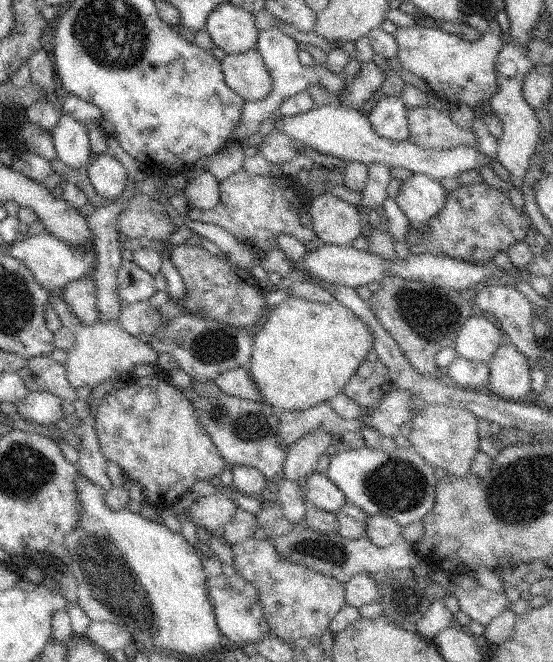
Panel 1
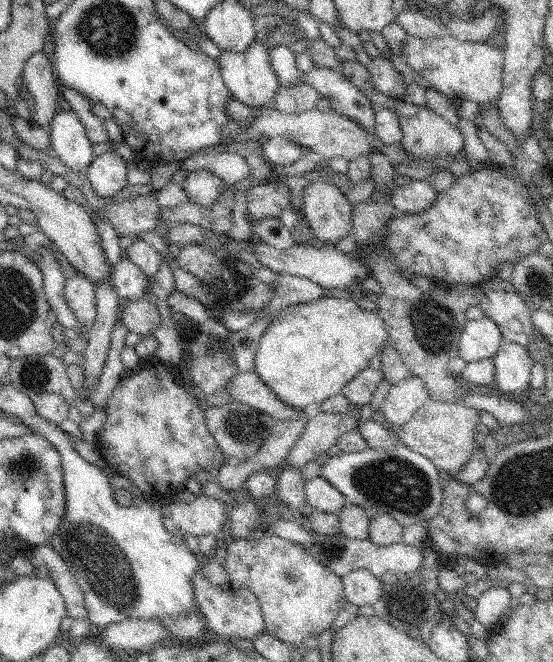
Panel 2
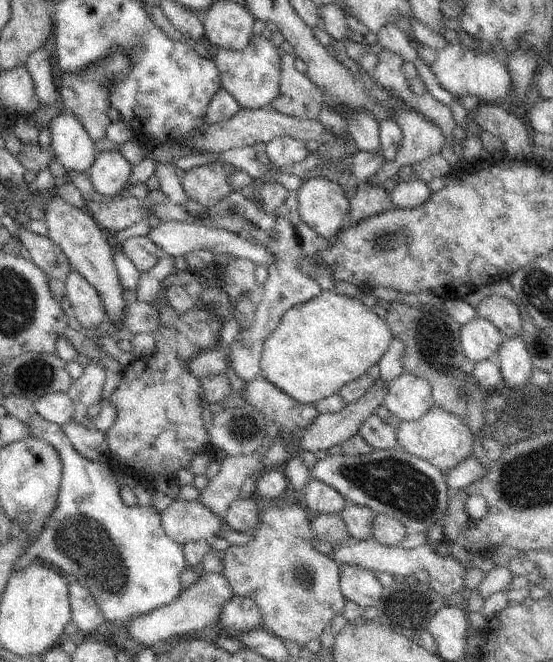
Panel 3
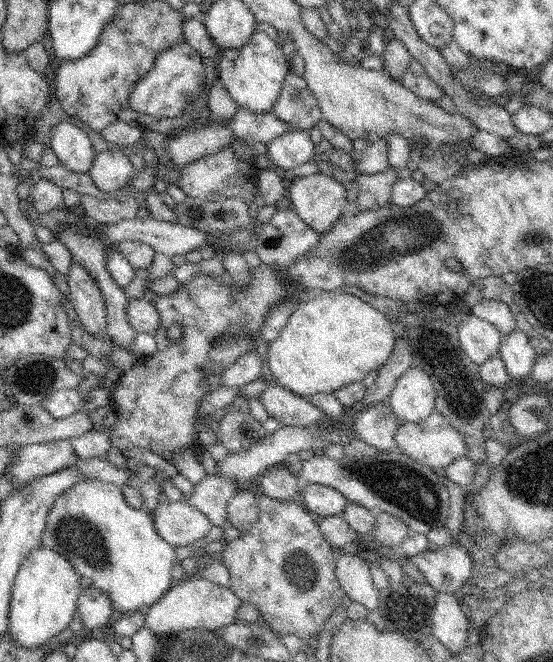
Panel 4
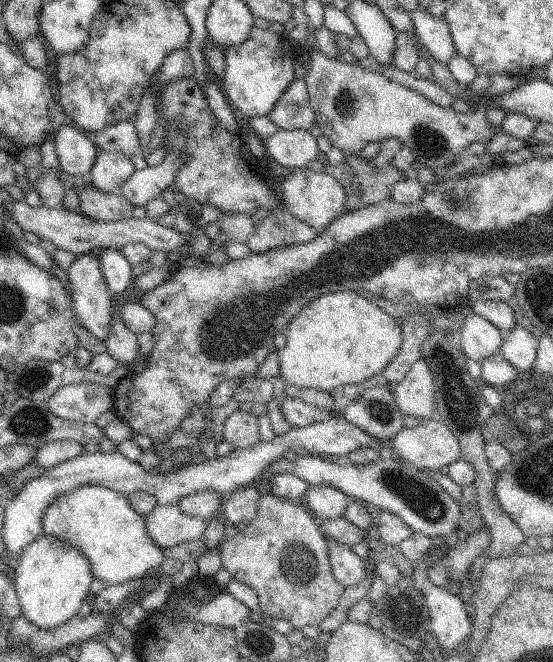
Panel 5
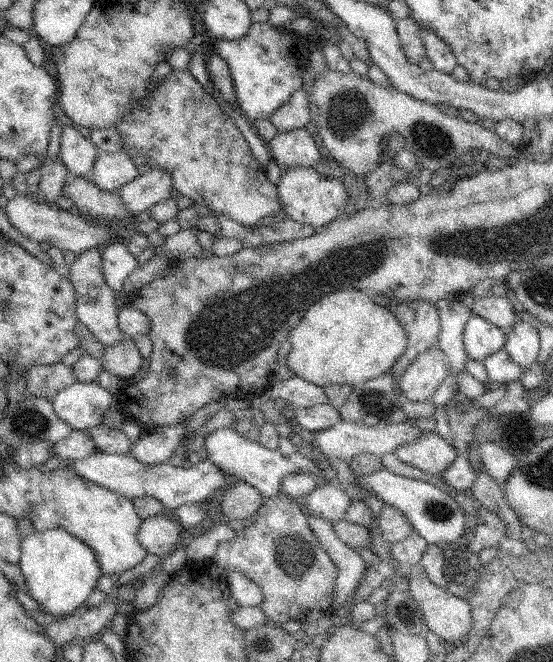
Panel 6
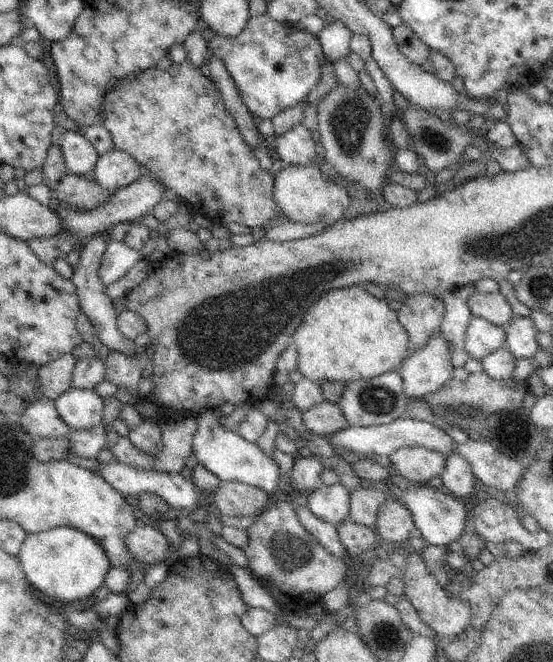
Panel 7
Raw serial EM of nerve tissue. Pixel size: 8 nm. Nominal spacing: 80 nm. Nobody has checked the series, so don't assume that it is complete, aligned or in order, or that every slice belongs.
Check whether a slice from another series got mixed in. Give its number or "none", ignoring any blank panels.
none

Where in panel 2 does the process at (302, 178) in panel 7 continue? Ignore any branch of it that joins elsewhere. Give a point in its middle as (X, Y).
(325, 208)

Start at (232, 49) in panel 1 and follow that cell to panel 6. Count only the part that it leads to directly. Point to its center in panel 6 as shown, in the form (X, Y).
(228, 18)

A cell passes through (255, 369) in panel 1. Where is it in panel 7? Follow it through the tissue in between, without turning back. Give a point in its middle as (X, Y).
(349, 336)

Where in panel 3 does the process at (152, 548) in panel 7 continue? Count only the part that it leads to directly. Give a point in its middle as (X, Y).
(186, 521)

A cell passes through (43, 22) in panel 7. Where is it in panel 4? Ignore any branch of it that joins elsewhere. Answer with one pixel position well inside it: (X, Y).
(76, 21)

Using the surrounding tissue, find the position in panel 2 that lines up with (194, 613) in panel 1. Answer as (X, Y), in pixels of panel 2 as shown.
(194, 613)

